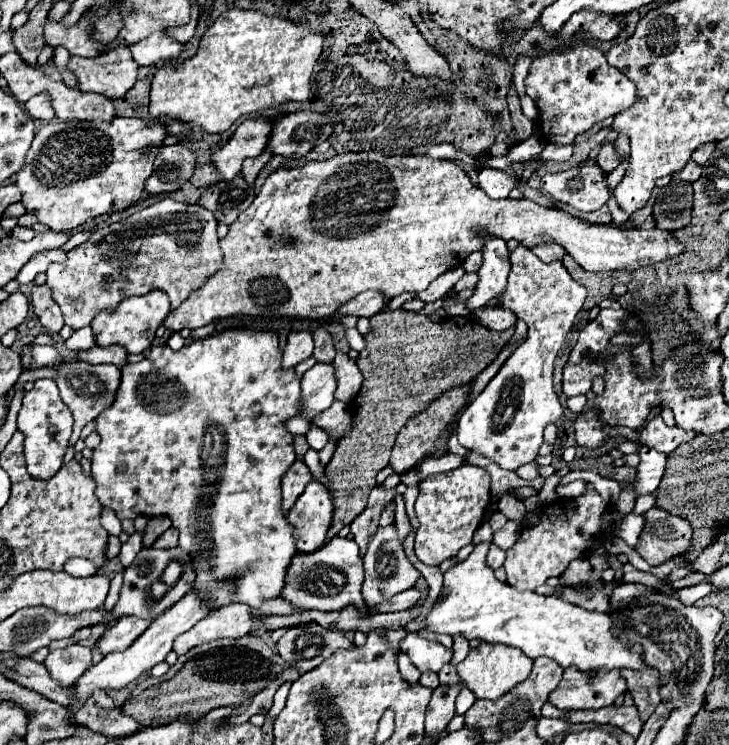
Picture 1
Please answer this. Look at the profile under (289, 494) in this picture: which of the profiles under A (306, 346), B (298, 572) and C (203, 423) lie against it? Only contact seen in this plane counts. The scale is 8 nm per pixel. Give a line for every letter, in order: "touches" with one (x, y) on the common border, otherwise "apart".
A: apart
B: apart
C: touches (281, 487)

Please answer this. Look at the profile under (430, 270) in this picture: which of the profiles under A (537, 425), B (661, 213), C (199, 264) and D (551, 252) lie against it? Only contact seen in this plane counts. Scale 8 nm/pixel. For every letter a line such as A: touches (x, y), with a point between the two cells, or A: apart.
A: touches (525, 246)
B: touches (663, 229)
C: touches (208, 278)
D: touches (551, 242)

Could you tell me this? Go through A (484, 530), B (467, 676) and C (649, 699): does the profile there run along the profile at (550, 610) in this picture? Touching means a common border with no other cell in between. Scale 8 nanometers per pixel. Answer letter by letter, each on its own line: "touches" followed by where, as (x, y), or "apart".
A: touches (481, 542)
B: touches (509, 645)
C: touches (633, 668)

